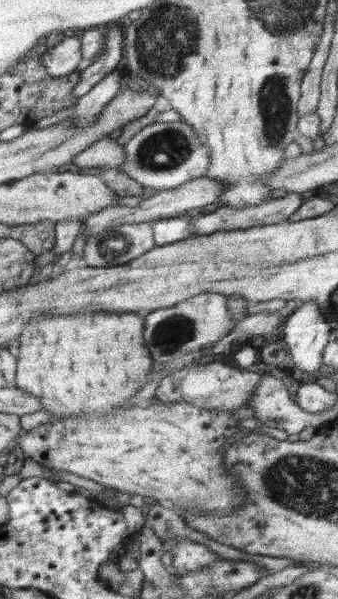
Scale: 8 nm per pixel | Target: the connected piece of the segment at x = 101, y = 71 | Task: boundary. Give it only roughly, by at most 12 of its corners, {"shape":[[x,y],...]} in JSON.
{"shape":[[124,24],[106,31],[106,47],[81,73],[79,99],[111,75],[122,59]]}

